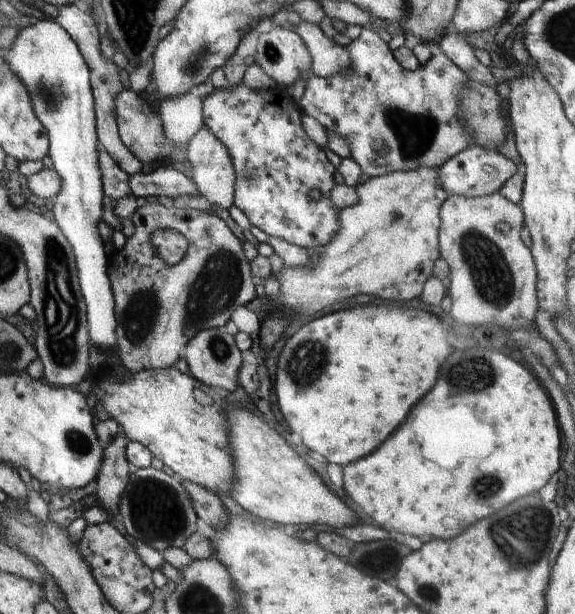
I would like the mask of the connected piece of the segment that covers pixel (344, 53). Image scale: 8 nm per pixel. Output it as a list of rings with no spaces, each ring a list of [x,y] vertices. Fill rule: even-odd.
[[[301,21],[296,32],[304,42],[312,58],[312,73],[320,78],[330,78],[334,74],[350,76],[350,54],[347,46],[340,46],[326,34],[318,24]]]

